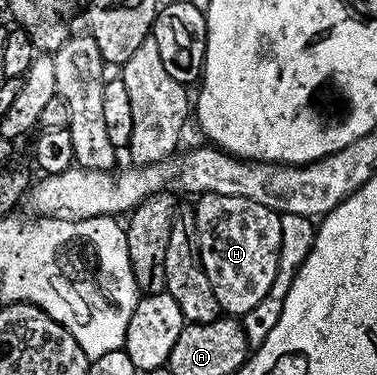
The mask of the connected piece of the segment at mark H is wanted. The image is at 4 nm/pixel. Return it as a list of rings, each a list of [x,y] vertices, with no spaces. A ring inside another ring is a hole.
[[[221,193],[198,196],[194,203],[201,261],[205,265],[205,273],[209,273],[209,285],[213,285],[213,293],[217,293],[220,312],[242,317],[260,304],[277,275],[278,255],[281,253],[280,215],[273,209],[265,209],[265,205],[257,205],[257,201],[249,201],[249,197],[225,197]]]

